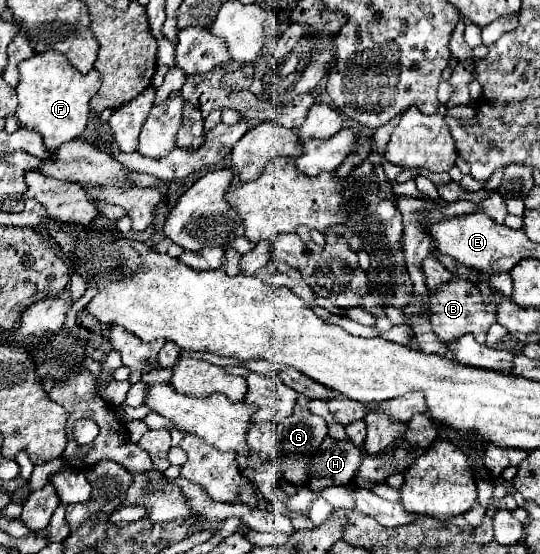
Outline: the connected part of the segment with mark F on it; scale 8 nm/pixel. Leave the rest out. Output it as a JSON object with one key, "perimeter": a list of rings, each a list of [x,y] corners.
{"perimeter":[[[56,50],[34,54],[32,58],[22,60],[18,68],[20,82],[16,86],[18,92],[16,116],[20,124],[36,128],[42,134],[48,152],[56,152],[64,142],[74,140],[86,128],[86,122],[90,118],[88,102],[100,88],[100,76],[96,70],[82,74],[68,62],[64,54]]]}

